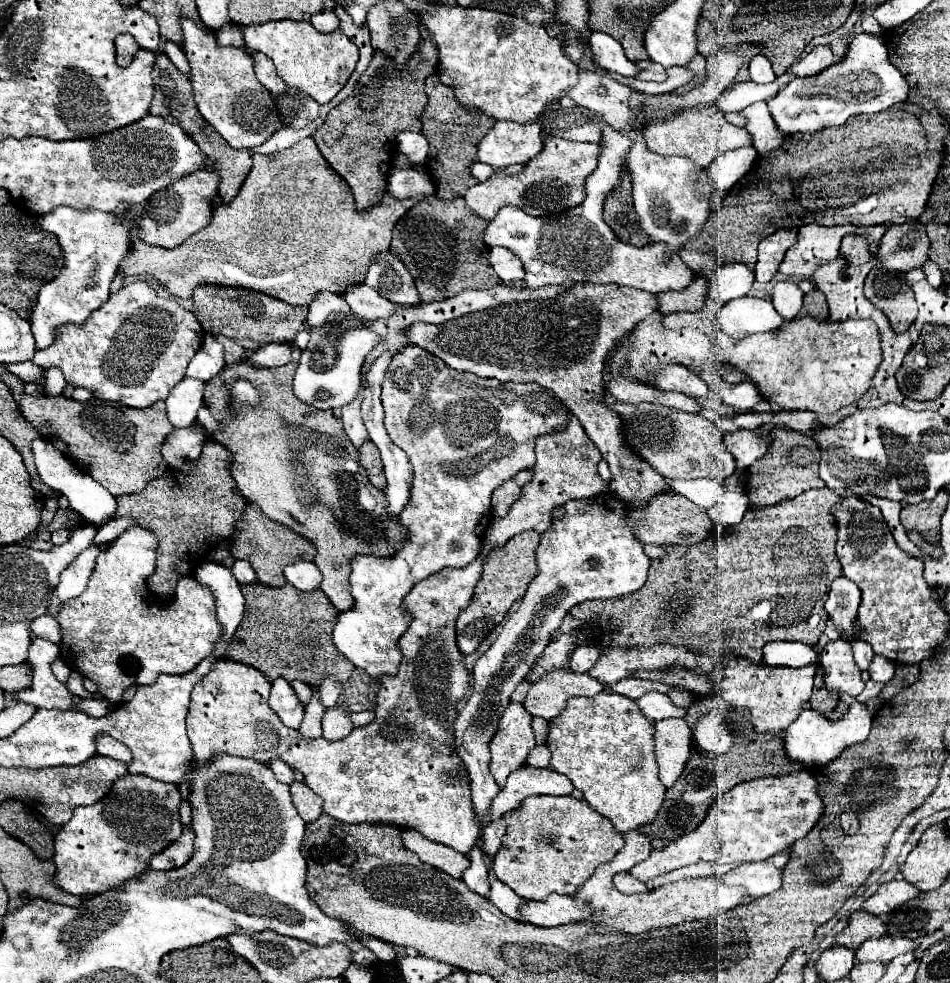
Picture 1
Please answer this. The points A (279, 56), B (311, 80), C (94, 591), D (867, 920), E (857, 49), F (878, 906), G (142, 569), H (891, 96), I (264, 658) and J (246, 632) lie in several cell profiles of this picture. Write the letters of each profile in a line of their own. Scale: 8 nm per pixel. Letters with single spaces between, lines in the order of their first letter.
A B
C G
D
E H
F
I J

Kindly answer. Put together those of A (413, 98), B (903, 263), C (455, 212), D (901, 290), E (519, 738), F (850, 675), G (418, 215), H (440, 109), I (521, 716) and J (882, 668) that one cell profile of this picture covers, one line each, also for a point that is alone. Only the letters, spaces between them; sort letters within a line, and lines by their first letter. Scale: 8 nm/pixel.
A
B
C G
D
E I
F
H
J

